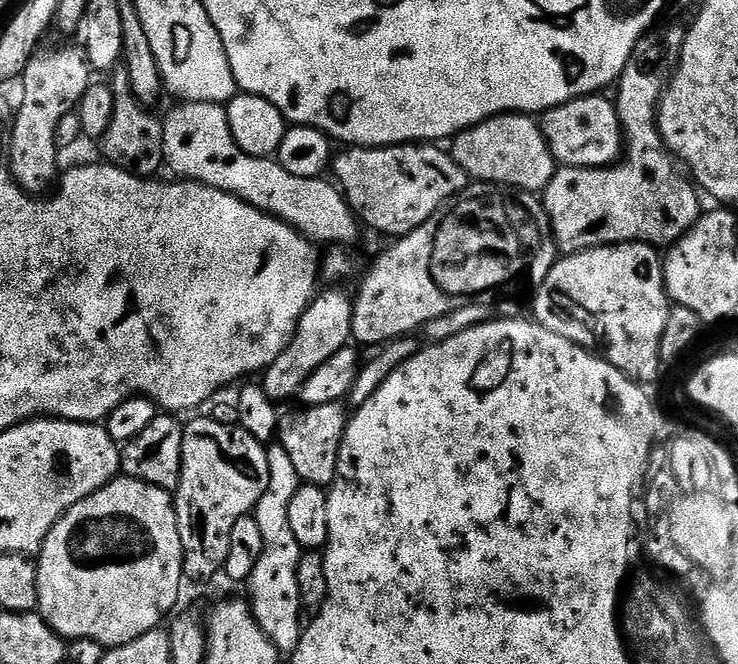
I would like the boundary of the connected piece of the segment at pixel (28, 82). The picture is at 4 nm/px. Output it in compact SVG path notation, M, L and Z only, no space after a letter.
M80 46L52 48L49 52L37 51L25 66L22 75L25 93L21 99L21 108L14 112L16 121L12 124L12 145L9 146L6 157L13 180L25 192L44 194L53 187L58 176L56 127L58 122L62 122L62 118L66 118L66 114L70 114L79 105L82 94L86 94L90 83L88 74L90 75L88 59L85 49Z

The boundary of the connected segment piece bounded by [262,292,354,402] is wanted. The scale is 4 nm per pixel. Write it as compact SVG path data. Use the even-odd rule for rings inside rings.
M324 292L313 295L308 309L302 314L302 318L296 327L296 335L278 354L278 358L262 373L262 387L266 395L273 402L299 397L302 386L326 358L330 358L338 350L349 347L352 335L352 305L353 297L344 292Z

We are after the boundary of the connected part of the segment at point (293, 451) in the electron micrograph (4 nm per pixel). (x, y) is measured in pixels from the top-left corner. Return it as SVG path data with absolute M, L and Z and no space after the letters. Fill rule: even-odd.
M345 405L300 406L297 412L286 415L279 421L278 443L290 454L294 470L298 470L301 481L327 489L336 481L336 467L340 457L340 447L344 441L344 431L348 428L349 413L344 413Z

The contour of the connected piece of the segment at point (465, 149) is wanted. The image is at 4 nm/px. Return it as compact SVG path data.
M505 112L502 116L492 116L473 128L467 128L451 144L452 161L476 182L540 194L558 170L556 160L544 145L539 123L528 114Z

